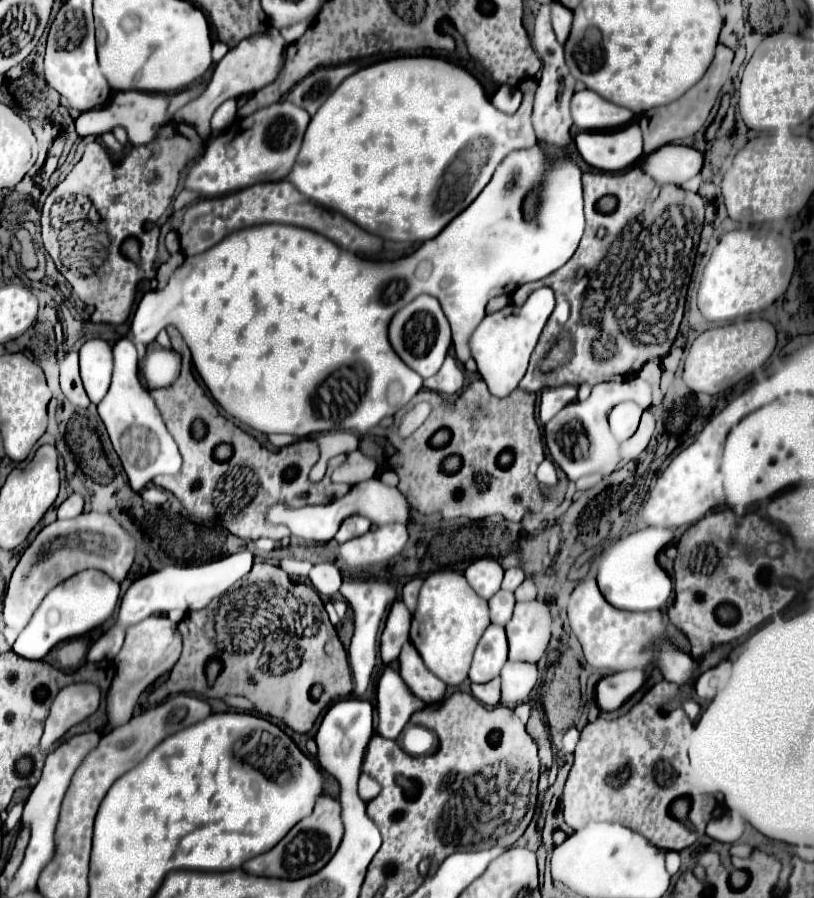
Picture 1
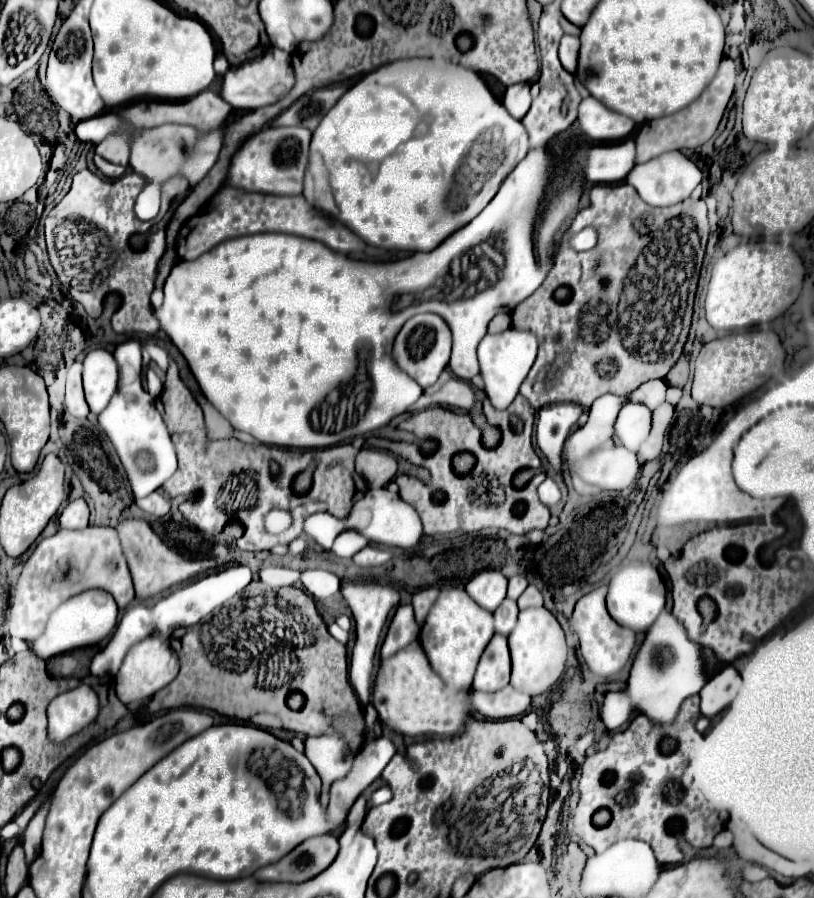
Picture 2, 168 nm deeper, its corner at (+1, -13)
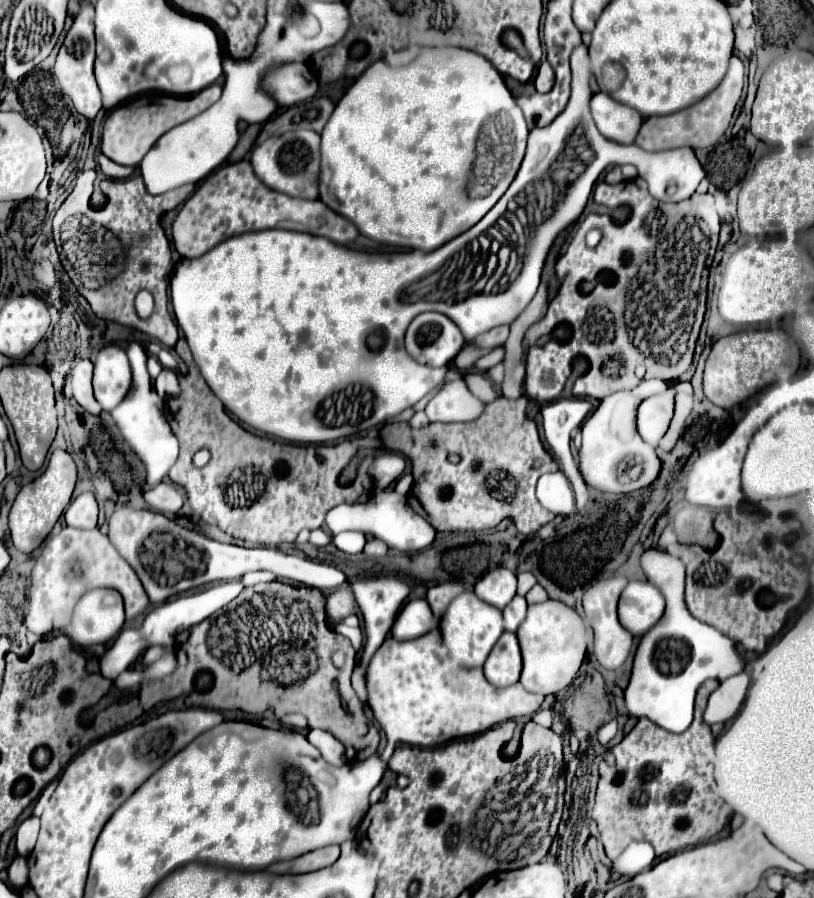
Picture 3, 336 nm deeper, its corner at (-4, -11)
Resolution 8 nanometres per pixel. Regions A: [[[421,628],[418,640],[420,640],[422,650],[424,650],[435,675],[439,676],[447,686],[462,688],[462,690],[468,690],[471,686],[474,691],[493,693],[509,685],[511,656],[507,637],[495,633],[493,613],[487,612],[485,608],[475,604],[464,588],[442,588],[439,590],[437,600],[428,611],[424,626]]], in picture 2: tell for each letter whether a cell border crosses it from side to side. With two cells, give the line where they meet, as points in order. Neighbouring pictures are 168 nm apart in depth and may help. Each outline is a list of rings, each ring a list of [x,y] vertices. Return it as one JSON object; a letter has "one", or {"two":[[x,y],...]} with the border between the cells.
{"A":{"two":[[494,632],[483,649],[475,667],[471,686]]}}

